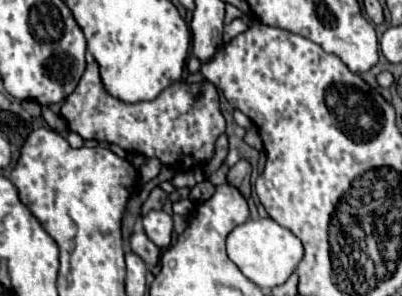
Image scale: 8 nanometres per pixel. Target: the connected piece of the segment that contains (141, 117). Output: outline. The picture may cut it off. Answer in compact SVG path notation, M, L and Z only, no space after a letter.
M95 61L87 63L87 69L77 85L77 89L65 99L63 109L61 109L61 117L67 121L69 131L79 133L85 141L101 141L101 143L115 143L125 151L135 151L141 153L145 157L157 157L161 159L163 165L171 167L171 169L179 169L179 171L191 171L191 163L193 165L201 165L205 161L209 161L213 157L213 149L215 149L215 141L221 133L225 133L225 119L219 111L219 93L215 89L213 83L173 83L169 85L157 99L153 101L141 101L141 103L123 103L119 99L113 99L101 83L99 77L99 67Z

